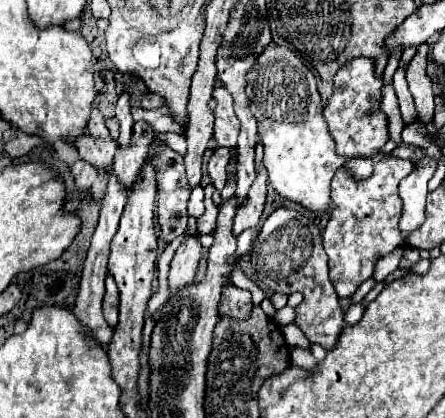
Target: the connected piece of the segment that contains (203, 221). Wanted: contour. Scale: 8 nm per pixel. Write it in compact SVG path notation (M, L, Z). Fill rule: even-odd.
M208 184L208 186L204 188L204 192L206 192L206 206L208 206L208 208L206 208L206 214L198 218L198 231L203 235L214 233L216 229L216 214L218 214L216 204L212 202L214 186L212 186L212 184Z

